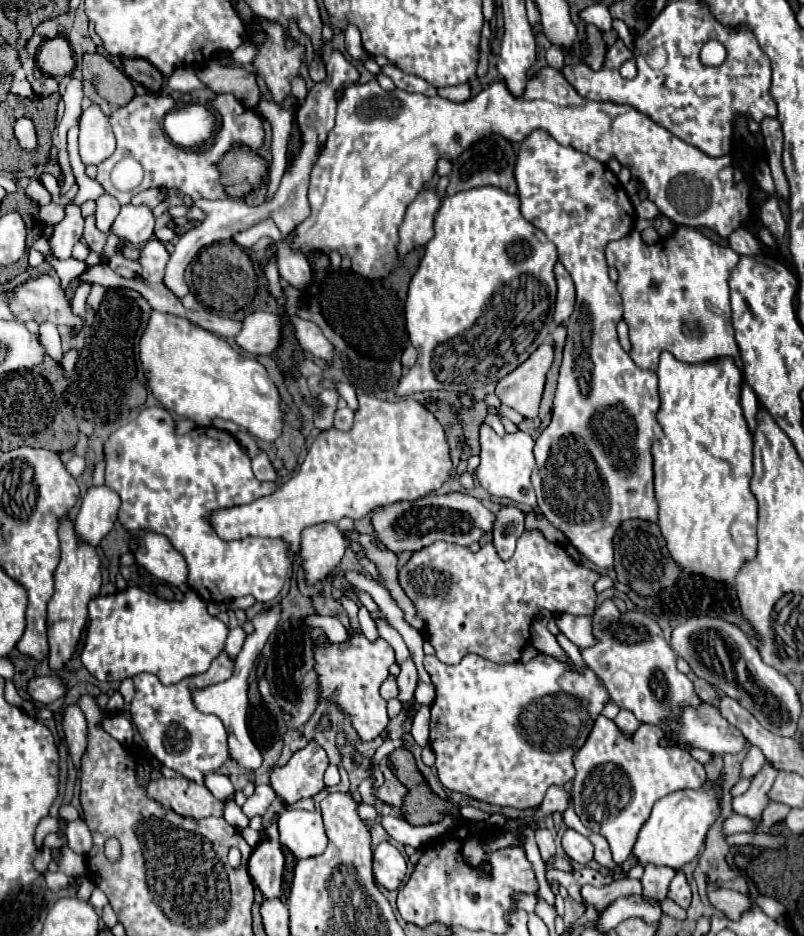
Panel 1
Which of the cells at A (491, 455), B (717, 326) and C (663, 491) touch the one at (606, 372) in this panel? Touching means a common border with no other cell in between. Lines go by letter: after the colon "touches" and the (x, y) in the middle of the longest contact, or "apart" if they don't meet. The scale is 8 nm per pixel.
A: touches (530, 479)
B: touches (612, 241)
C: touches (652, 445)

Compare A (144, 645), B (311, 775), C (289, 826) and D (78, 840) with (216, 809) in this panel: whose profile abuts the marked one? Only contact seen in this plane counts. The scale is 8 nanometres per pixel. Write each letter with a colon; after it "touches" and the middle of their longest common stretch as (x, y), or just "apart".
A: apart
B: apart
C: apart
D: apart

